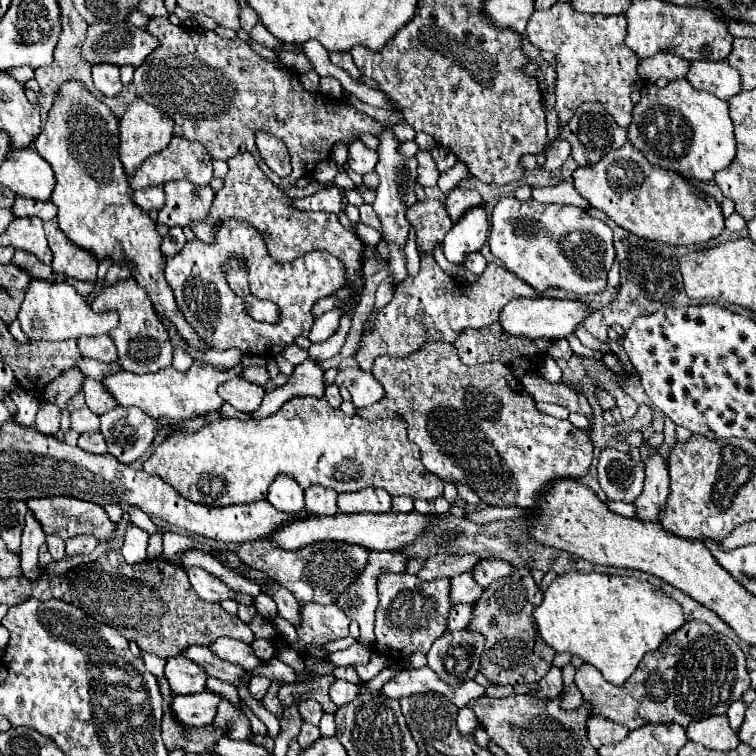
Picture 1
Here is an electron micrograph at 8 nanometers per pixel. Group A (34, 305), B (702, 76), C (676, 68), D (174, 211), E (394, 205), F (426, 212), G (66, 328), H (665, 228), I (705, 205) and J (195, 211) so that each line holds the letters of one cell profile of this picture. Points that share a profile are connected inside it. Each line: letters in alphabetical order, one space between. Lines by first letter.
A G
B
C
D J
E
F
H I

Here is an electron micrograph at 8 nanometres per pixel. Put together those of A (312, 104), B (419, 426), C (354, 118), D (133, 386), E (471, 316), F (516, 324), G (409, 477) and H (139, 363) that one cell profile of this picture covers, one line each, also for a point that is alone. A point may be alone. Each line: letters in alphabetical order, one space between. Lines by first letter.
A C
B
D
E
F
G
H

